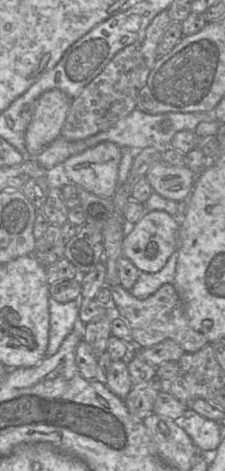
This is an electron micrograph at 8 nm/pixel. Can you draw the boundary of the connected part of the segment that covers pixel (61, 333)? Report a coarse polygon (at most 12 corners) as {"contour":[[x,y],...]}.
{"contour":[[49,296],[46,357],[77,327],[80,296],[60,303]]}

